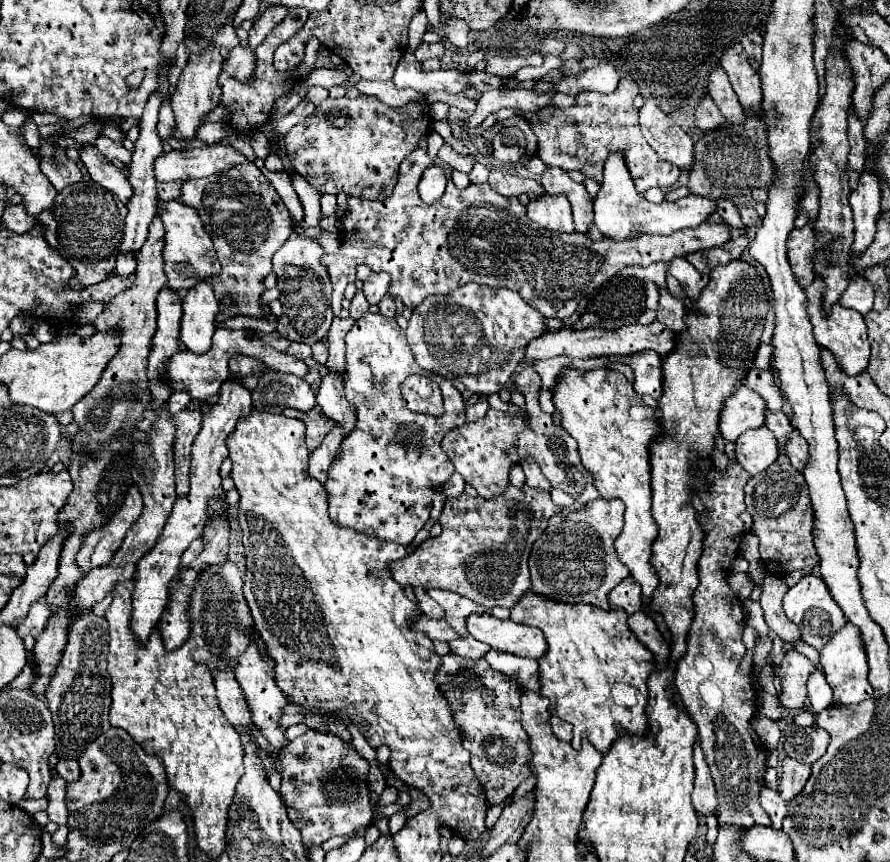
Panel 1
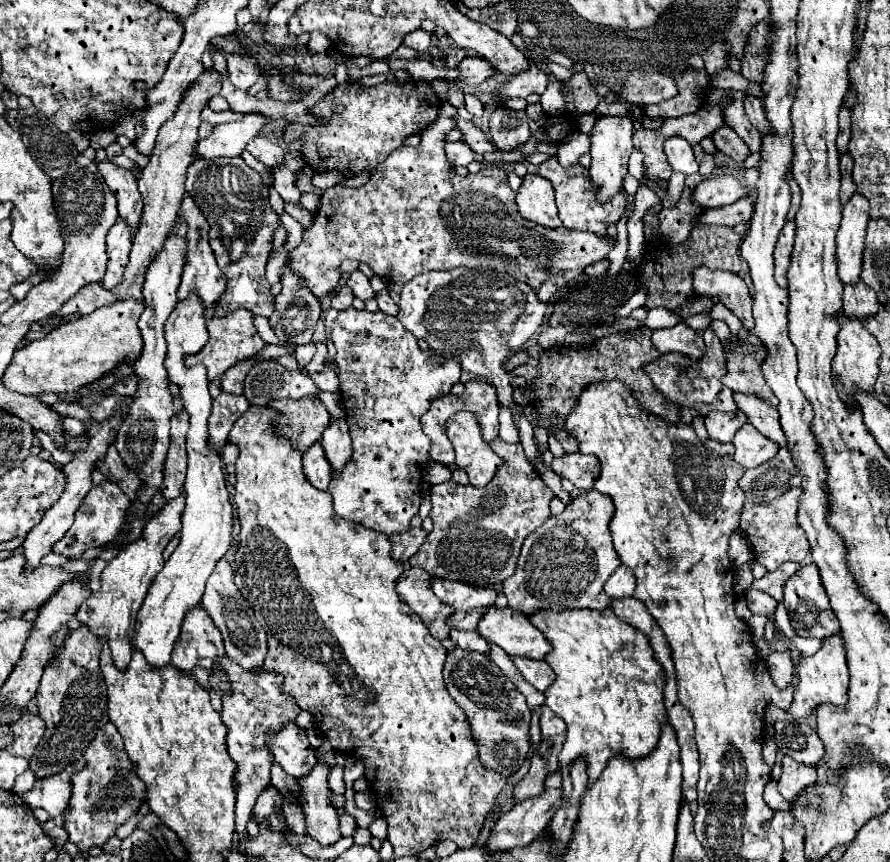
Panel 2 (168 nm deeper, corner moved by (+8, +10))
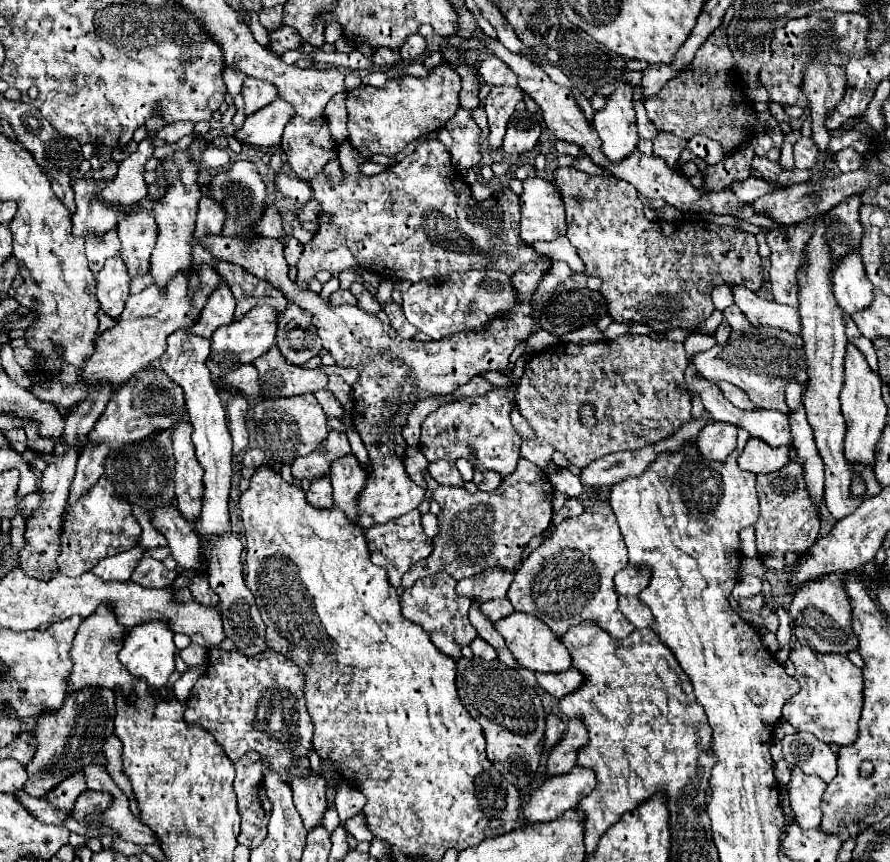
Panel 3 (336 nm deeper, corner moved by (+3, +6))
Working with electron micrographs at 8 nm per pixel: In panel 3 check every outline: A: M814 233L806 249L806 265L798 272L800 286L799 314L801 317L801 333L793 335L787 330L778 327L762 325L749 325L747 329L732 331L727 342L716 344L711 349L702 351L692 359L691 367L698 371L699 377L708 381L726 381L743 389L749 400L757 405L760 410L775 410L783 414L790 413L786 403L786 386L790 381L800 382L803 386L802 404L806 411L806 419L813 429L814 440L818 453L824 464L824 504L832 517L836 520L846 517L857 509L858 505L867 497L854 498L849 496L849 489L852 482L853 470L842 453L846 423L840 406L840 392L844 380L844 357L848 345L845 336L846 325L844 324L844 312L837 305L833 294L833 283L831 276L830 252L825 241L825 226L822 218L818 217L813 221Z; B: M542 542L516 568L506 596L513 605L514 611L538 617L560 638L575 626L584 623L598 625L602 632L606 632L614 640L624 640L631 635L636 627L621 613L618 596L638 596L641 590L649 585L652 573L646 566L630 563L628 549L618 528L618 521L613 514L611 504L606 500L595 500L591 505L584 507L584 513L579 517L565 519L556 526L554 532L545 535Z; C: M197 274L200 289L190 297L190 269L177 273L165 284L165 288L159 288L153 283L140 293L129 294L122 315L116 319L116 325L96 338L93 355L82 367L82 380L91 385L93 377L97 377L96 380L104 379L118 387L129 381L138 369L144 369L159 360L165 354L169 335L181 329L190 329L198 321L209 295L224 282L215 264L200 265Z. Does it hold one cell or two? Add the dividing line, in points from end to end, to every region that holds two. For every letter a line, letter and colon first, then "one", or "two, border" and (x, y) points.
A: two, border (800, 335), (807, 367), (807, 382), (803, 388)
B: two, border (629, 563), (613, 578), (614, 589), (618, 595)
C: one

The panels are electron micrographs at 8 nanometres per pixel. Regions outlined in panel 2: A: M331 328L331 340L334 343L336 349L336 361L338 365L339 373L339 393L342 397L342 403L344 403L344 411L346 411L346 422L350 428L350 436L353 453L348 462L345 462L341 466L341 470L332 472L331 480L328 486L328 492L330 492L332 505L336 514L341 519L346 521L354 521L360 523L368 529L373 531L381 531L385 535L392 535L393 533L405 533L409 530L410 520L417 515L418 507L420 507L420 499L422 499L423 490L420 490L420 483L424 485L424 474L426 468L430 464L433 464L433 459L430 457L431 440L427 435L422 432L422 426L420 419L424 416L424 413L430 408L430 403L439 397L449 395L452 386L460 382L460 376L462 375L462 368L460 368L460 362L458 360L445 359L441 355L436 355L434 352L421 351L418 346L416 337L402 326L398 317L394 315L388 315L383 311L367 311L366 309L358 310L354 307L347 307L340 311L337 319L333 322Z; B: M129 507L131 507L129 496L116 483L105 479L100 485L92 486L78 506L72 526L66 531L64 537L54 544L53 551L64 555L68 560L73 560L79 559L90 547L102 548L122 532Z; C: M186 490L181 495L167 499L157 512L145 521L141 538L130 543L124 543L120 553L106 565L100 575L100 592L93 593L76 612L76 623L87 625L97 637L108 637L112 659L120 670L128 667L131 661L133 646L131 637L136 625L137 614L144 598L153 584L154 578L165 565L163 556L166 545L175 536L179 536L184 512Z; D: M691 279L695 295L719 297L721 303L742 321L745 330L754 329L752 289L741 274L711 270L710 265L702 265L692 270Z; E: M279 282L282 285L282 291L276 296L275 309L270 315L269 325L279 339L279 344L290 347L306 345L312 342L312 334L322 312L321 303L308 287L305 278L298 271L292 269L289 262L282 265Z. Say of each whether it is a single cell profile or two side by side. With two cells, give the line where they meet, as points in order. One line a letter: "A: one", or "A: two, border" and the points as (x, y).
A: one
B: one
C: one
D: one
E: one

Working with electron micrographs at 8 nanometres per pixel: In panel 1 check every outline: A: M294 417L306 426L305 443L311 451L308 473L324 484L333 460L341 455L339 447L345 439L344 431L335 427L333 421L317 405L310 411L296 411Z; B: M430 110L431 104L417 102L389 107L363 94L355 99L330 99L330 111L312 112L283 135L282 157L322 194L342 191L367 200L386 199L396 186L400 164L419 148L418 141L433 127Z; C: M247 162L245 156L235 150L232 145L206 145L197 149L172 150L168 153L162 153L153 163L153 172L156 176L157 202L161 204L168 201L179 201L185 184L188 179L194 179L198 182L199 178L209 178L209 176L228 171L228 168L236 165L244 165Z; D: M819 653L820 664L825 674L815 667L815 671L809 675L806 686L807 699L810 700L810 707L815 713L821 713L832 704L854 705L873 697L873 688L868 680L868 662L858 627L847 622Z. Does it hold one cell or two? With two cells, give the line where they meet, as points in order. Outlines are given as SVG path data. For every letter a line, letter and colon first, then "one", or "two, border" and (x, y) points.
A: two, border (335, 427), (322, 440), (311, 452)
B: one
C: two, border (157, 182), (180, 180), (184, 184)
D: two, border (825, 674), (824, 677), (833, 693), (832, 700), (834, 703)

